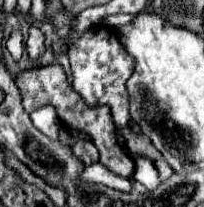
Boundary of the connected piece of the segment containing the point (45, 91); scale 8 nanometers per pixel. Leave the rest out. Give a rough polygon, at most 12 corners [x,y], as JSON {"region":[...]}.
{"region":[[61,65],[17,75],[25,111],[43,105],[85,133],[99,163],[133,175],[133,157],[115,137],[107,105],[89,107],[67,83]]}

